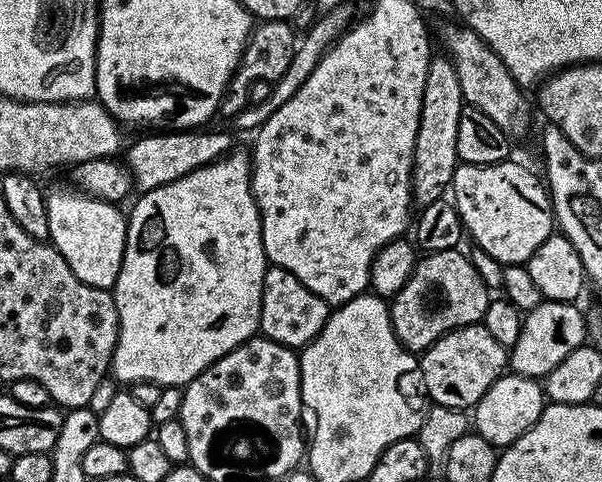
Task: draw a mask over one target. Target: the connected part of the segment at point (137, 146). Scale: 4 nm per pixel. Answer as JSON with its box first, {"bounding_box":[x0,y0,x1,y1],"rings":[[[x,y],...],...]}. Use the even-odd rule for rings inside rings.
{"bounding_box":[127,129,235,193],"rings":[[[167,129],[162,133],[147,133],[149,135],[131,144],[127,166],[136,190],[144,193],[171,185],[171,181],[179,181],[179,177],[187,177],[187,173],[195,173],[195,169],[203,169],[234,150],[235,143],[227,132],[209,130]]]}

